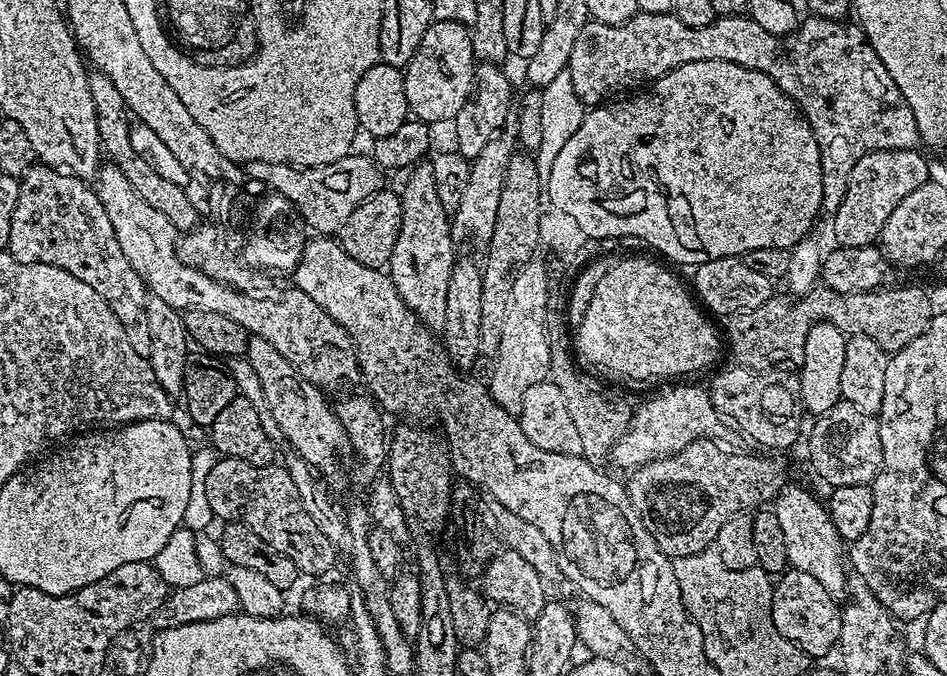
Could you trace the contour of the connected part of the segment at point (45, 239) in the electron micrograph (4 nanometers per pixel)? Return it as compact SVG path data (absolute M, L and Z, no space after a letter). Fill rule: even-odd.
M39 162L32 165L23 176L19 177L20 189L18 202L21 207L14 210L14 218L10 222L10 242L7 251L18 262L23 264L49 264L62 270L70 270L74 278L82 278L86 286L94 286L102 298L114 310L118 322L126 330L126 338L130 338L130 346L138 350L138 354L150 354L150 329L146 326L146 310L144 301L146 289L144 279L126 262L126 254L122 254L122 246L118 246L118 238L114 234L114 226L110 226L110 218L106 218L106 210L98 198L95 187L89 186L76 176L69 176L59 168L50 168Z

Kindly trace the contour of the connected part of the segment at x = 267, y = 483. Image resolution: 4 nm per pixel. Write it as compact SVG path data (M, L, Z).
M229 456L217 459L205 480L206 499L210 502L210 509L217 521L250 526L250 530L254 530L254 534L258 534L262 542L274 546L278 554L286 554L286 558L294 562L297 573L304 575L305 572L308 576L316 576L312 578L323 577L320 575L330 571L336 564L336 546L326 534L322 534L318 522L314 522L310 514L306 514L306 506L302 506L302 498L298 498L298 486L294 486L294 478L290 478L287 467L280 465L279 468L278 465L279 463L273 462L266 466L254 466L250 462Z

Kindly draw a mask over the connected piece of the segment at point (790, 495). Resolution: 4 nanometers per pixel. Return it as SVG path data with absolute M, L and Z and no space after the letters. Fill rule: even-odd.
M785 487L774 501L774 511L786 538L786 554L792 568L814 574L831 596L839 597L846 588L846 548L830 518L825 501L804 488Z

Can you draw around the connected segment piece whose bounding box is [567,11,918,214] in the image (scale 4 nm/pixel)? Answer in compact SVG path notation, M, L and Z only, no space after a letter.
M637 11L636 15L621 24L603 24L590 19L578 33L567 71L570 82L574 82L574 94L578 94L585 106L600 106L621 94L643 89L649 82L662 78L667 72L686 62L734 62L743 68L753 68L766 74L796 103L812 128L818 142L822 166L820 206L825 213L831 214L838 210L838 206L842 206L848 175L850 170L854 170L854 162L858 162L858 158L862 158L867 152L906 150L916 148L918 144L914 114L906 98L902 98L902 90L898 90L894 78L890 78L890 70L882 66L878 54L868 43L863 28L855 23L844 23L848 22L812 14L790 35L775 36L770 34L770 30L762 30L762 26L758 26L758 22L754 22L747 14L717 16L710 26L701 28L686 26L686 22L679 20L672 12Z

